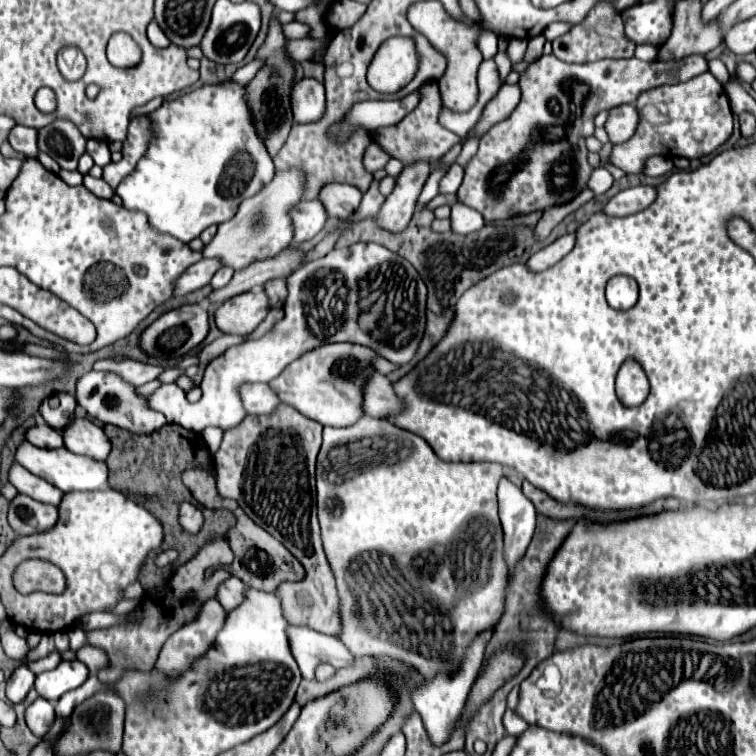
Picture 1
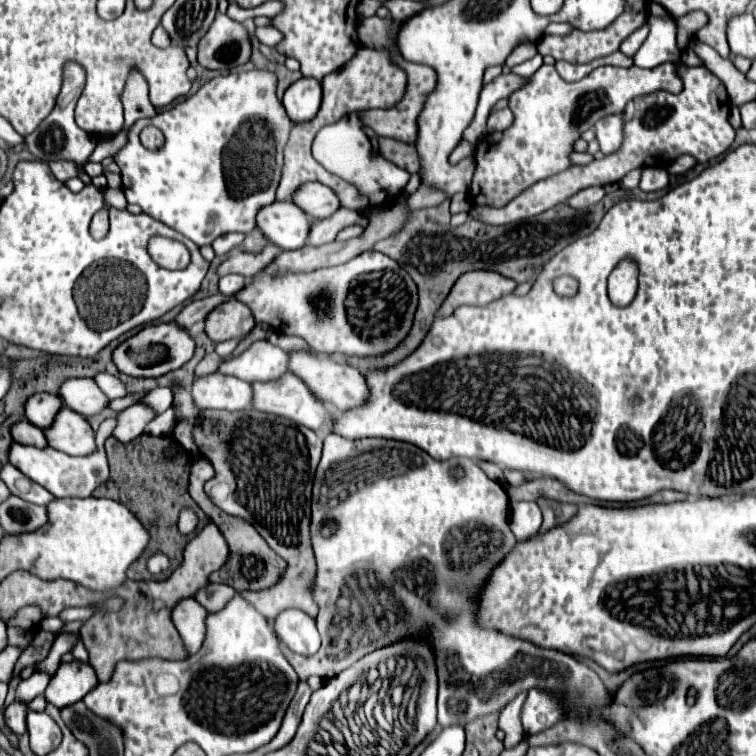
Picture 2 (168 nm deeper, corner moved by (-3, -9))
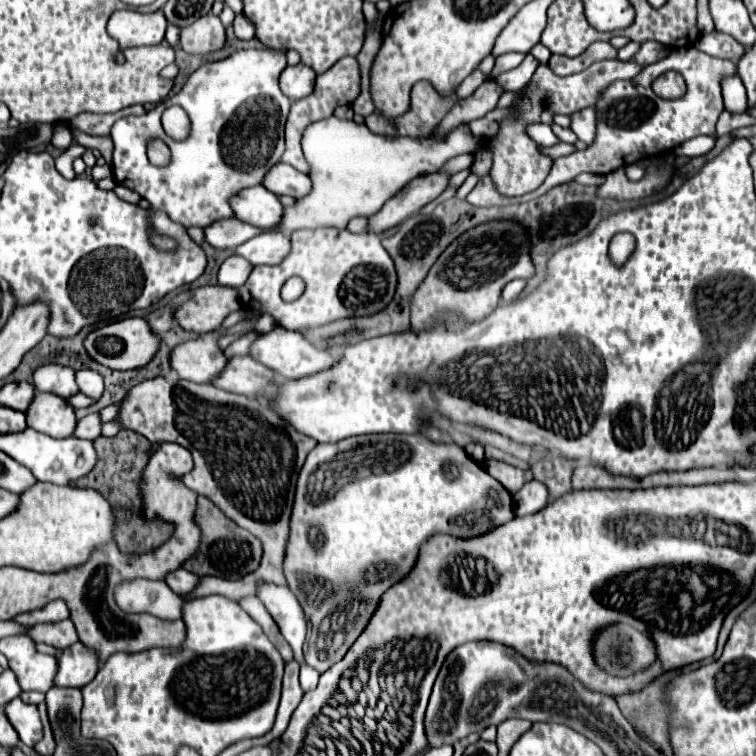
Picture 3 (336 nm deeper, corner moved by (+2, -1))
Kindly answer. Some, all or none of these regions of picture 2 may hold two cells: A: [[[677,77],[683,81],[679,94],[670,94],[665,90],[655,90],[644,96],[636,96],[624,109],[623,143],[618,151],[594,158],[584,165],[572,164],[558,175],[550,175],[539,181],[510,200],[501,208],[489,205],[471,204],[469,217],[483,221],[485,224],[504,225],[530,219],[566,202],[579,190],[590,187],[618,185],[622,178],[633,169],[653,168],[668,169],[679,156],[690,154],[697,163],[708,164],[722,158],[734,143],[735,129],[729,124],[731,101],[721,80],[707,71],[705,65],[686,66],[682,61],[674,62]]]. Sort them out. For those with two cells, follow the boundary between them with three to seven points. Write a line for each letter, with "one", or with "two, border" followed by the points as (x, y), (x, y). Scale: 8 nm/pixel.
A: one

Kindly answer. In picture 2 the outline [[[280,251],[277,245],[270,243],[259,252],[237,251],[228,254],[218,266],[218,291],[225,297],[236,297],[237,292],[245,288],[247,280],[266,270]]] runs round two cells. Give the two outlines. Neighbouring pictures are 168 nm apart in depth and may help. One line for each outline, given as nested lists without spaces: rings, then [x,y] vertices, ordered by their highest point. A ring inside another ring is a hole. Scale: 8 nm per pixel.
[[[267,244],[259,252],[237,251],[228,254],[228,257],[218,266],[218,277],[228,274],[240,274],[240,276],[252,279],[256,274],[267,269],[276,256],[279,256],[280,248],[274,244]]]
[[[228,274],[228,276],[220,277],[218,281],[218,291],[225,297],[236,297],[237,292],[245,288],[247,277],[240,274]]]

